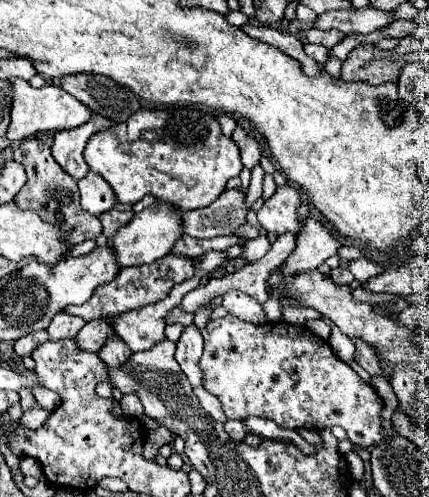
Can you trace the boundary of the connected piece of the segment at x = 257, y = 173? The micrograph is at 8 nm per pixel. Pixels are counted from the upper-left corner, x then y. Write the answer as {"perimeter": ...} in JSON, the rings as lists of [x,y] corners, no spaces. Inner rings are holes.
{"perimeter":[[[257,167],[257,169],[253,169],[251,171],[251,185],[249,185],[249,189],[247,189],[247,195],[245,195],[245,205],[247,205],[247,209],[251,209],[251,205],[261,197],[261,193],[263,193],[263,169],[261,167]]]}

